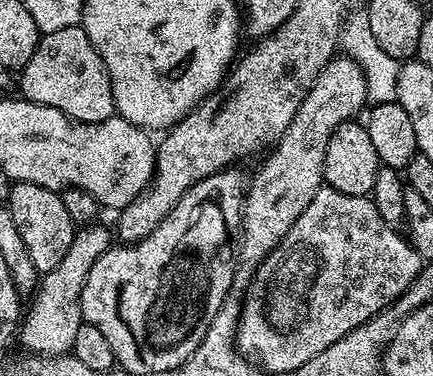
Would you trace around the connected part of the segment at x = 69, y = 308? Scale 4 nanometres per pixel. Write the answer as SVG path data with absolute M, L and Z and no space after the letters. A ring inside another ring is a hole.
M101 222L83 224L77 229L72 238L72 246L68 246L68 254L60 258L60 266L56 270L45 273L41 277L36 291L33 293L34 301L30 309L25 309L20 320L20 336L22 344L30 352L39 352L42 358L53 358L69 353L74 347L76 330L82 325L82 291L84 282L96 266L96 262L112 246L112 232L105 228Z

